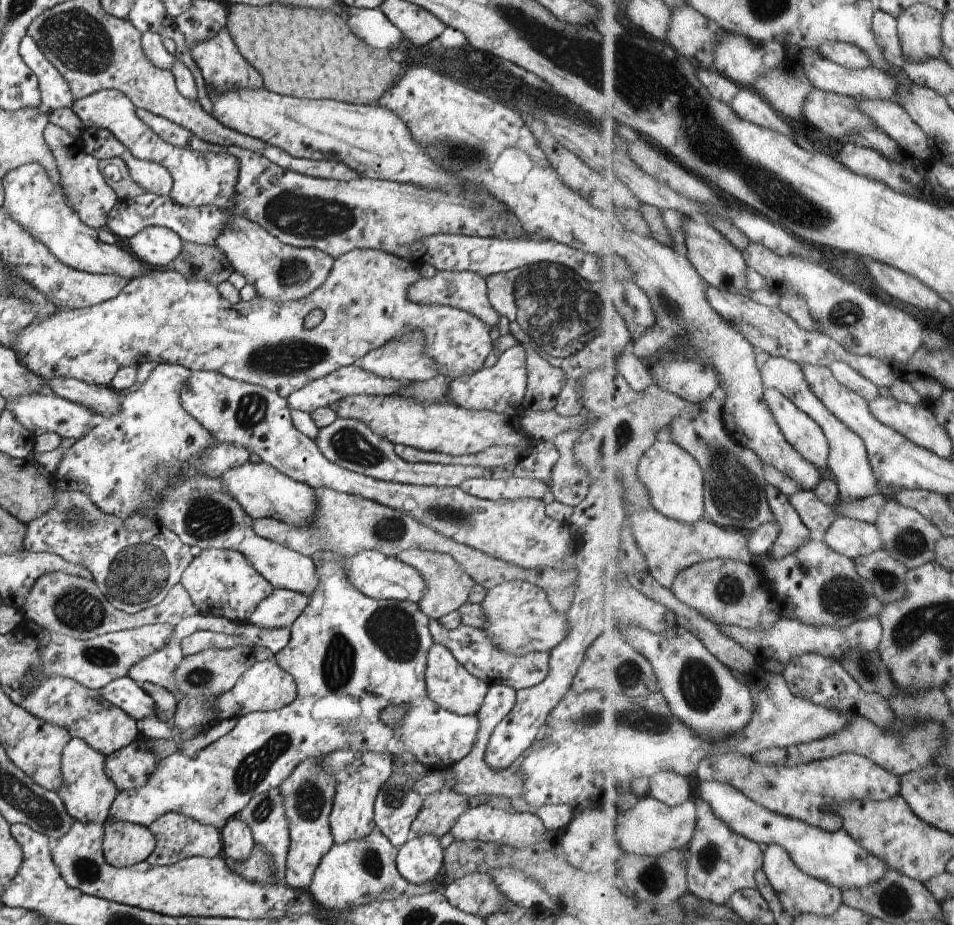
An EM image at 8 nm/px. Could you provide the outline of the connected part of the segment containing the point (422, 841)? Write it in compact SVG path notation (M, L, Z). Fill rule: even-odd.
M435 834L415 836L399 848L396 855L398 872L417 885L432 882L442 872L443 849Z

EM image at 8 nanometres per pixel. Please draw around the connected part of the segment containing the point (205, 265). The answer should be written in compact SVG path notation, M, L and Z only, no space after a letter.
M183 241L182 250L171 260L170 267L187 279L205 280L215 287L227 281L235 271L218 245L197 245L188 241Z

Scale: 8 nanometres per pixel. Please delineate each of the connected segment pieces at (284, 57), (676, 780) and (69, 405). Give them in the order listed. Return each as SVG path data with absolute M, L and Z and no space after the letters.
M231 3L227 9L227 25L225 28L230 33L236 48L240 51L240 54L261 74L263 78L263 85L266 89L272 92L278 92L278 94L288 94L292 97L292 94L299 99L310 98L322 98L332 99L336 98L338 101L344 101L345 103L352 103L355 105L371 105L372 103L378 103L379 98L388 90L398 78L402 75L404 66L396 62L390 57L390 50L378 50L369 47L362 39L358 40L350 28L349 24L338 13L332 11L322 11L316 9L308 9L304 7L295 7L292 5L283 5L280 3L272 3L270 5L262 5L261 7L244 4L244 3Z
M662 771L651 779L652 796L667 802L670 806L680 806L692 798L692 782L679 772Z
M52 392L23 395L19 399L8 401L7 406L15 414L15 417L36 437L44 433L56 433L62 438L78 440L84 436L84 432L89 429L89 424L95 417L95 414L89 408L59 397Z

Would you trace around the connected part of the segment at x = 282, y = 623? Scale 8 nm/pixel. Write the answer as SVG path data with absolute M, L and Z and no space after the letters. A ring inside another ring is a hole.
M274 589L256 610L250 615L248 623L263 629L291 628L291 624L302 614L309 603L309 596L304 593Z

